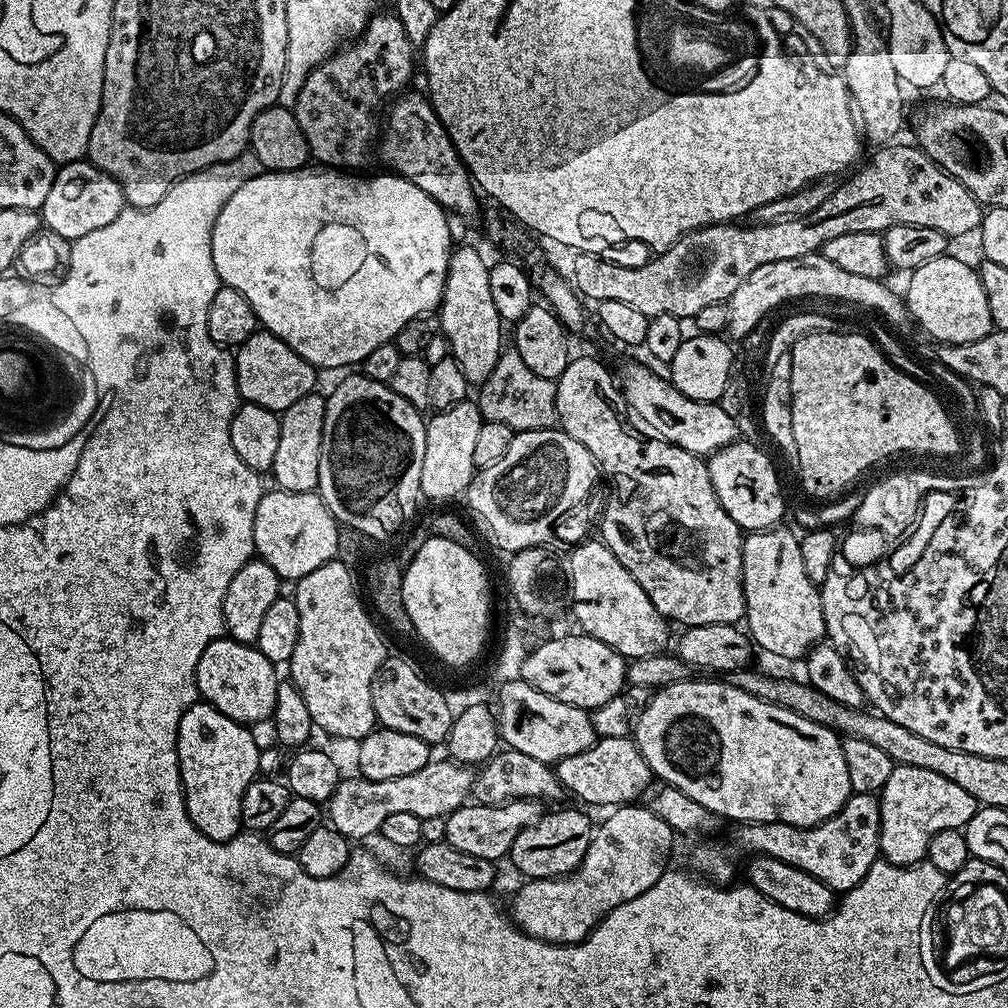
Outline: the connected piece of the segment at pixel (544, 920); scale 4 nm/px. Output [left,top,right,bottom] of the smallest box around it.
[510,802,674,944]

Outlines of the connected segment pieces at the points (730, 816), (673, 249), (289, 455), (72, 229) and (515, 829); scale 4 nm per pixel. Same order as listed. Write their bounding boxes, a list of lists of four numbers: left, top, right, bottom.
[[634,678,853,828],[571,142,985,318],[270,390,326,492],[38,158,125,242],[444,800,545,862]]

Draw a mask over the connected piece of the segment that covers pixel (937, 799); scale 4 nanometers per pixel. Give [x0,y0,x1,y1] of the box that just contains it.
[879,765,977,868]

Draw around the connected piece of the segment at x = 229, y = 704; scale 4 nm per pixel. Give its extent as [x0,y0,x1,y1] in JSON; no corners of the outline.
[196,638,281,726]

